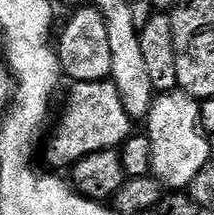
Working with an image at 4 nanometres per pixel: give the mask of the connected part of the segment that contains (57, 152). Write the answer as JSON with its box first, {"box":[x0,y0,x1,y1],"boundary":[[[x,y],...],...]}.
{"box":[42,79,134,170],"boundary":[[[111,79],[76,82],[71,87],[64,100],[64,113],[57,124],[55,121],[42,152],[42,156],[48,159],[47,167],[52,170],[71,169],[73,164],[86,158],[86,154],[119,149],[134,134],[134,121],[130,114],[126,114],[126,106],[122,106],[122,98],[118,98],[118,90]]]}

